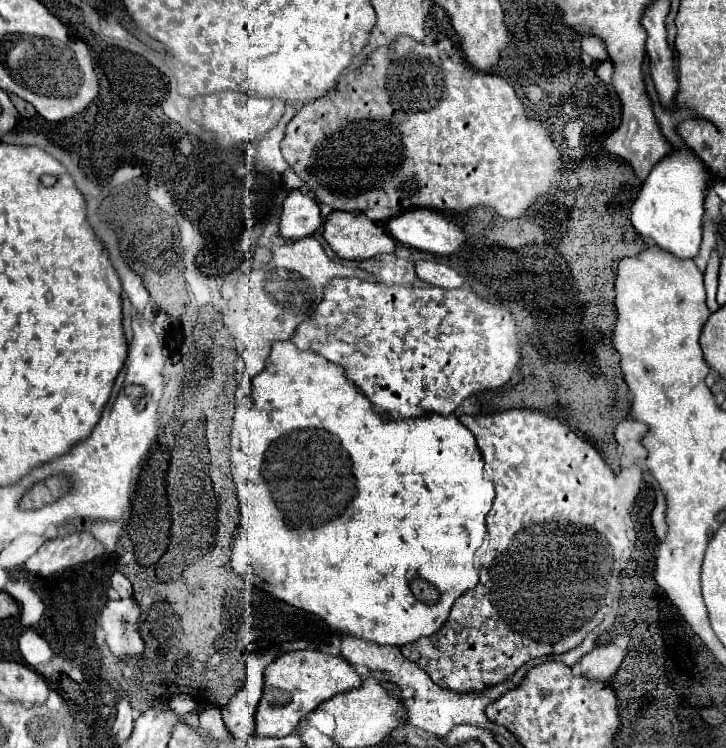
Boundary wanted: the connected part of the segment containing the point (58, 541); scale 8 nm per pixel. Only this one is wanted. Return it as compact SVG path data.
M71 533L43 543L41 549L25 561L25 569L31 575L49 577L73 565L101 557L103 553L105 547L97 543L97 539L91 533Z

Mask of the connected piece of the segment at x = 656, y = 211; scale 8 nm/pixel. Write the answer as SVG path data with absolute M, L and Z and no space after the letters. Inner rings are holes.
M675 149L671 155L667 155L667 159L659 161L659 165L653 167L635 203L631 205L633 227L641 233L641 237L653 239L663 251L677 255L680 259L693 259L699 253L701 243L707 185L709 179L703 163L685 149Z

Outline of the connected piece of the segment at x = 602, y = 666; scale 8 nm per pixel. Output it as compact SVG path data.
M603 645L603 647L595 647L579 661L579 671L587 679L607 683L619 669L621 661L623 661L623 649L615 645Z

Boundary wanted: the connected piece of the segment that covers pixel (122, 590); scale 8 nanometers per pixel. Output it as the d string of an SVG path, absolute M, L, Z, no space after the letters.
M115 571L111 577L109 577L109 585L121 595L121 597L131 597L133 593L131 593L131 583L119 573L119 571Z

